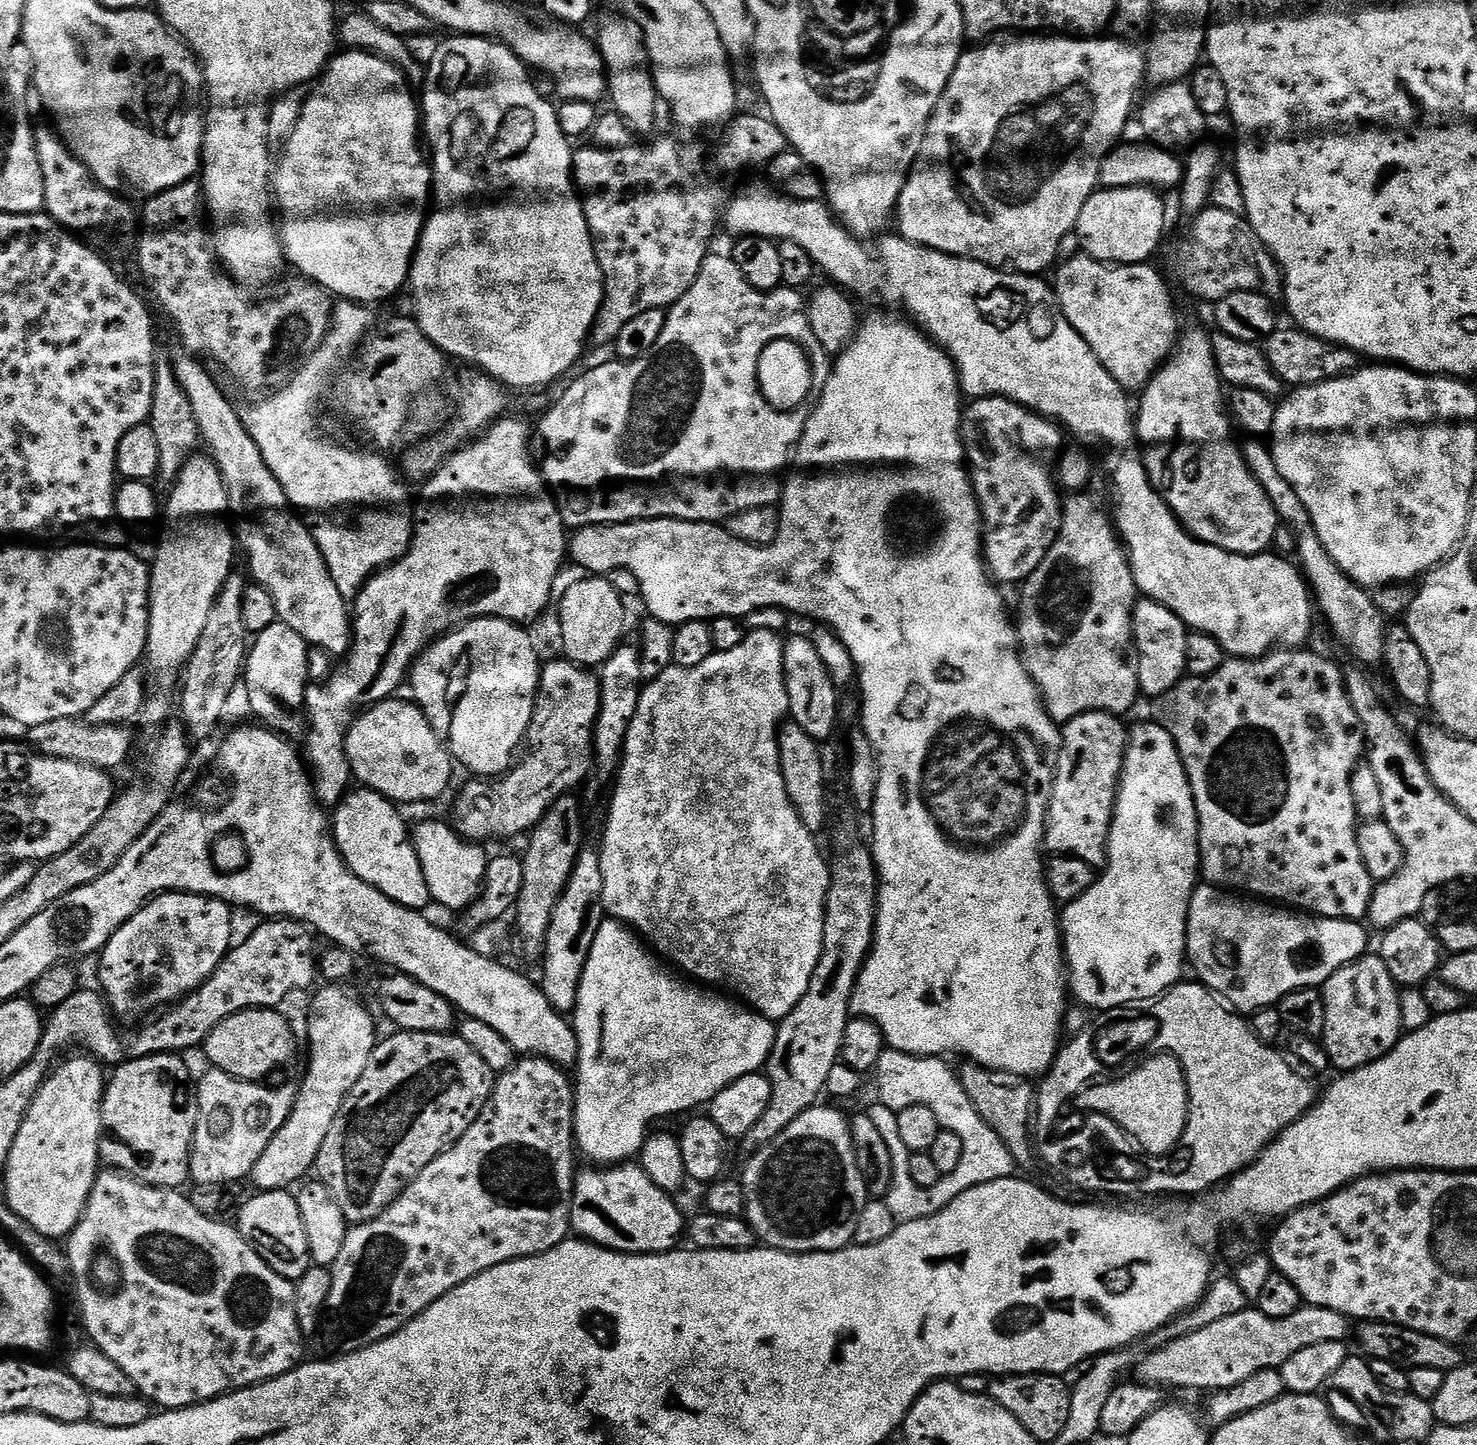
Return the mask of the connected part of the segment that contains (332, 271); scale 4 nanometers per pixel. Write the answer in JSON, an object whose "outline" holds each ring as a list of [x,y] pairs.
{"outline":[[[344,50],[340,53],[333,55],[332,59],[328,61],[328,67],[324,69],[322,75],[315,81],[312,93],[308,96],[308,101],[300,108],[300,117],[296,120],[296,125],[292,128],[292,133],[288,136],[288,141],[284,144],[284,153],[278,156],[278,163],[274,168],[274,204],[278,209],[278,231],[280,233],[280,242],[284,245],[284,255],[287,263],[292,264],[297,268],[299,275],[303,279],[312,281],[313,284],[320,285],[325,292],[331,294],[333,297],[339,298],[340,300],[350,300],[357,304],[367,304],[369,306],[376,306],[379,300],[388,300],[391,296],[396,296],[402,289],[407,285],[408,282],[408,271],[412,268],[412,257],[416,255],[416,248],[420,244],[420,235],[424,232],[424,221],[426,219],[426,207],[424,203],[429,203],[430,197],[434,192],[434,185],[432,183],[432,165],[426,159],[426,152],[420,149],[420,140],[422,144],[422,112],[418,107],[418,100],[412,97],[412,92],[409,81],[406,79],[403,72],[400,71],[396,65],[391,64],[389,60],[384,60],[381,56],[375,55],[371,52],[357,52],[355,50]]]}

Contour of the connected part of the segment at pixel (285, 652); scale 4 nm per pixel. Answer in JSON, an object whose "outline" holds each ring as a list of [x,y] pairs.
{"outline":[[[279,620],[257,633],[249,647],[242,674],[246,696],[251,710],[271,731],[289,734],[296,726],[296,718],[290,711],[298,712],[304,707],[305,694],[310,684],[307,654],[309,647],[300,634]]]}

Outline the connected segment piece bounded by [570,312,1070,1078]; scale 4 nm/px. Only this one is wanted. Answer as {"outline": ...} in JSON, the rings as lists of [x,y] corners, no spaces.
{"outline":[[[884,312],[865,315],[848,349],[835,357],[830,378],[822,386],[821,392],[824,393],[812,416],[810,412],[805,419],[804,433],[796,446],[794,464],[800,469],[783,481],[778,505],[779,528],[772,544],[764,547],[748,544],[722,530],[720,524],[689,520],[635,520],[629,524],[595,524],[575,529],[570,536],[570,560],[585,568],[588,574],[606,574],[615,568],[630,570],[630,574],[638,578],[639,599],[644,600],[648,607],[647,615],[671,626],[695,620],[711,622],[723,616],[745,618],[764,609],[783,609],[792,616],[809,616],[817,620],[817,625],[836,633],[856,663],[858,685],[864,695],[862,731],[870,738],[880,764],[878,790],[870,813],[870,847],[876,872],[880,876],[876,935],[864,969],[856,979],[851,1015],[874,1021],[882,1030],[887,1047],[897,1052],[941,1058],[947,1057],[947,1052],[953,1052],[956,1056],[968,1056],[964,1058],[997,1074],[1013,1078],[1040,1078],[1052,1068],[1062,1047],[1060,1036],[1066,1005],[1070,1000],[1058,904],[1048,889],[1042,859],[1044,827],[1052,797],[1052,783],[1056,777],[1056,760],[1060,756],[1062,732],[1045,708],[1031,674],[1024,669],[1013,617],[1012,620],[1008,617],[1004,600],[1000,597],[1001,589],[988,575],[988,565],[984,563],[984,525],[980,518],[980,503],[976,501],[976,491],[972,488],[972,478],[966,467],[960,404],[962,393],[956,363],[911,319],[903,319],[887,316]]]}

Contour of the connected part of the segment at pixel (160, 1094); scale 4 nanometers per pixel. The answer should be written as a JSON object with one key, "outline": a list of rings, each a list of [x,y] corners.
{"outline":[[[176,1054],[126,1060],[107,1077],[100,1107],[100,1159],[109,1169],[119,1170],[152,1188],[183,1189],[189,1183],[188,1167],[192,1139],[198,1122],[198,1091],[192,1072]]]}

